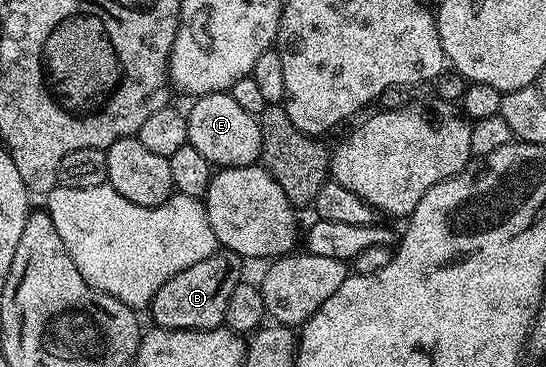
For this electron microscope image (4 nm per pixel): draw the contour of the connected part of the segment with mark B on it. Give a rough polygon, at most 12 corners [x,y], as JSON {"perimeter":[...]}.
{"perimeter":[[216,250],[173,274],[149,313],[154,327],[209,330],[225,318],[240,257]]}

